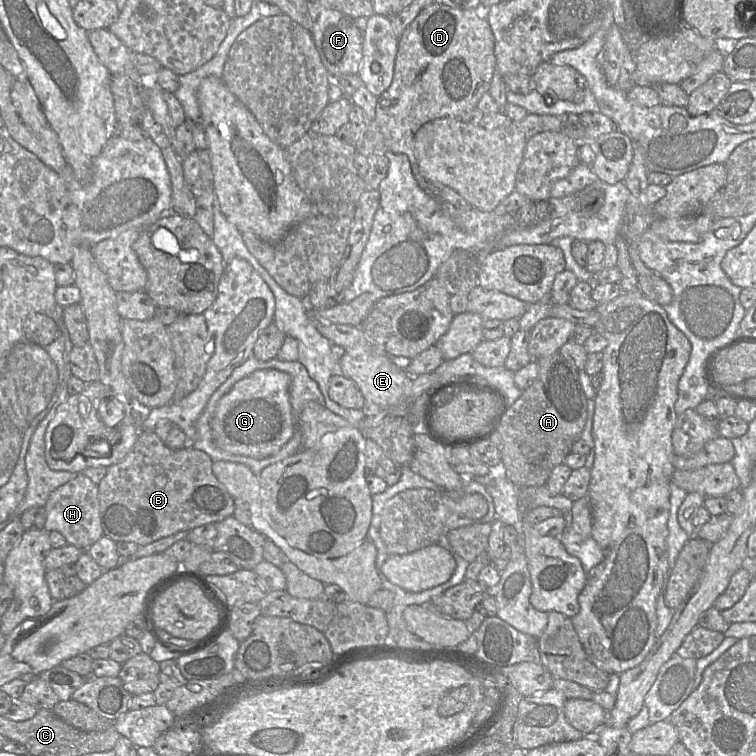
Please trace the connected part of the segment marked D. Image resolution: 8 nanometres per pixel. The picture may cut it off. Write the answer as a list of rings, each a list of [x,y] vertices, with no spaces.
[[[437,3],[425,7],[398,39],[393,80],[390,87],[378,97],[374,121],[383,135],[387,150],[408,157],[418,185],[434,199],[440,199],[441,187],[447,186],[433,184],[421,175],[410,134],[414,134],[420,126],[432,120],[460,118],[477,108],[482,95],[490,89],[496,69],[494,45],[495,39],[484,17],[484,11],[464,10]]]

